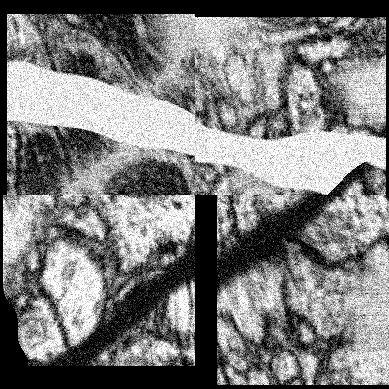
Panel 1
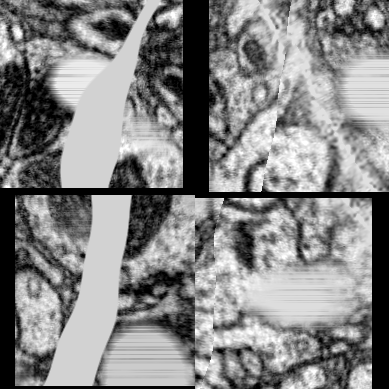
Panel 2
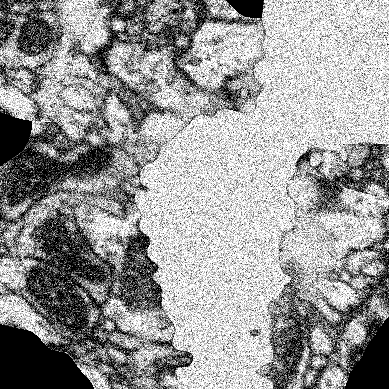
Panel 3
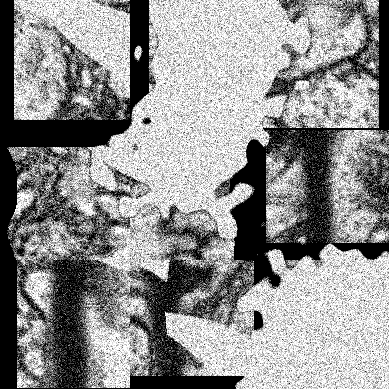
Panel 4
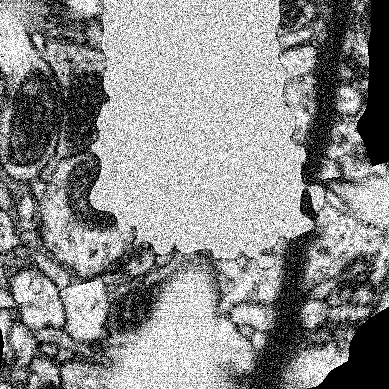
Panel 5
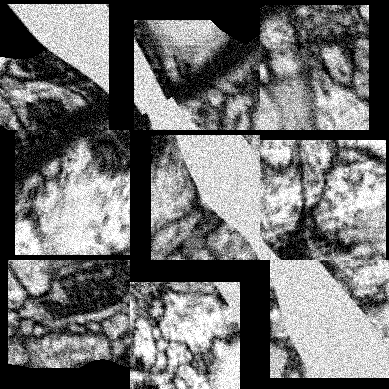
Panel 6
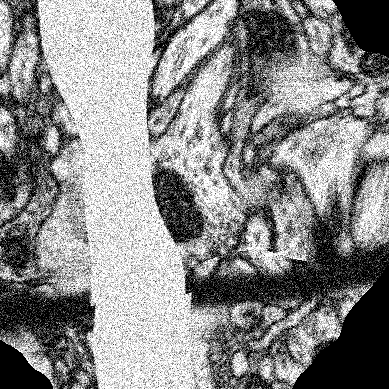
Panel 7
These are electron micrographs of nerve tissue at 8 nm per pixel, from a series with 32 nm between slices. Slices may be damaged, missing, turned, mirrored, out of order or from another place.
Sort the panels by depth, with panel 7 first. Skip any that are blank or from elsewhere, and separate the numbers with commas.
7, 6, 1, 3, 4, 5, 2

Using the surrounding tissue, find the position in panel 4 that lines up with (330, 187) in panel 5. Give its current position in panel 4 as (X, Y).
(337, 78)

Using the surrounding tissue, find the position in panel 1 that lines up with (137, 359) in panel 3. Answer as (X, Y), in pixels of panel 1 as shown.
(61, 215)

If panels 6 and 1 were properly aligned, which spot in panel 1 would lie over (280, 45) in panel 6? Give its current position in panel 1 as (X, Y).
(305, 107)

